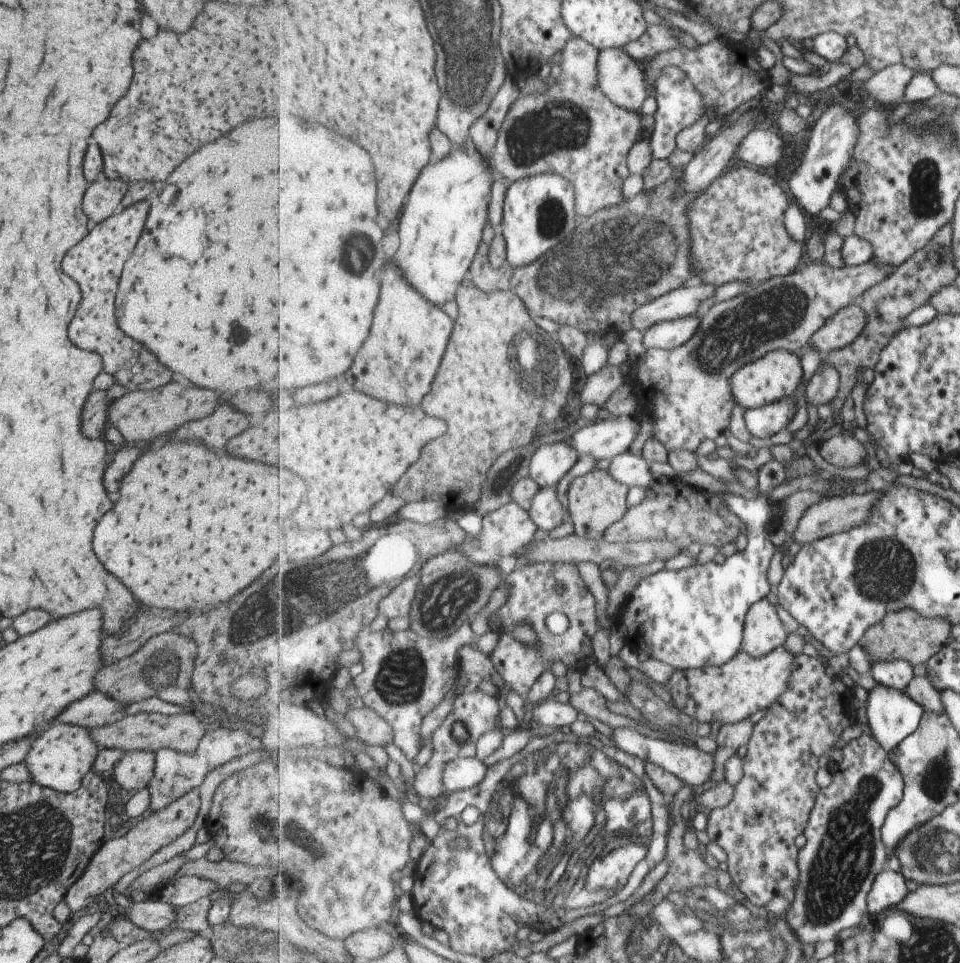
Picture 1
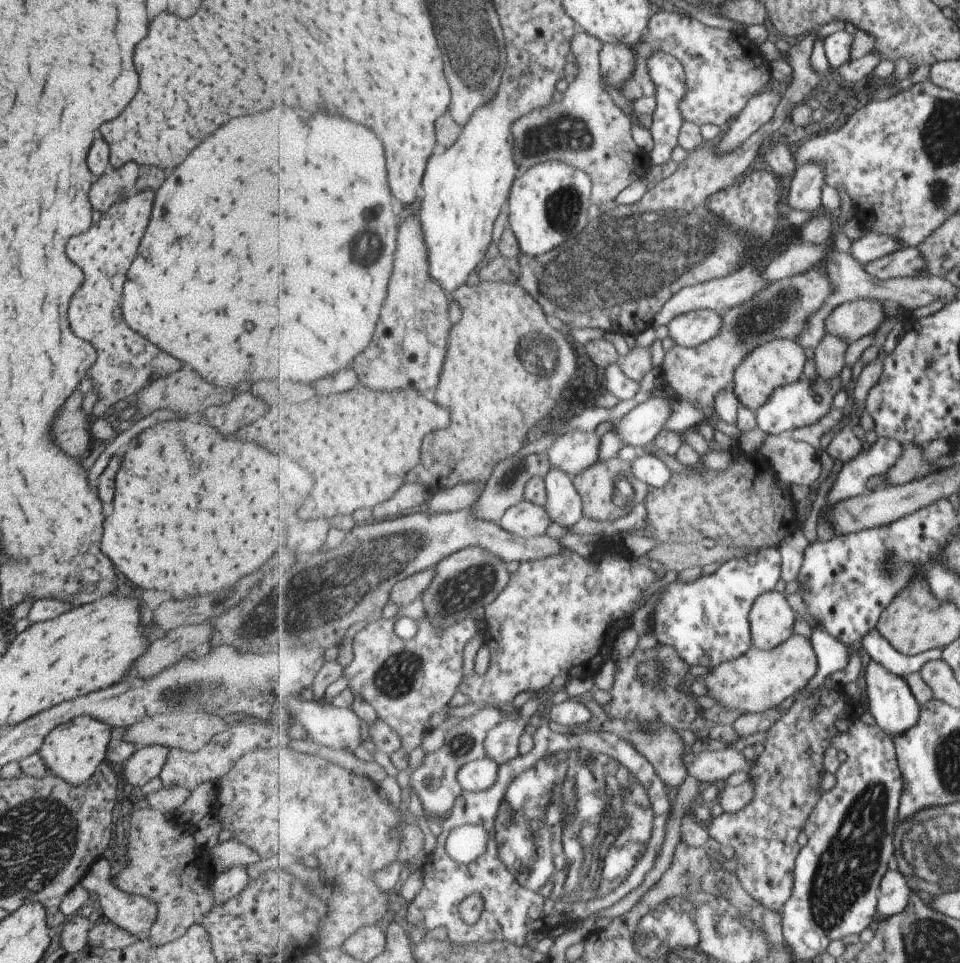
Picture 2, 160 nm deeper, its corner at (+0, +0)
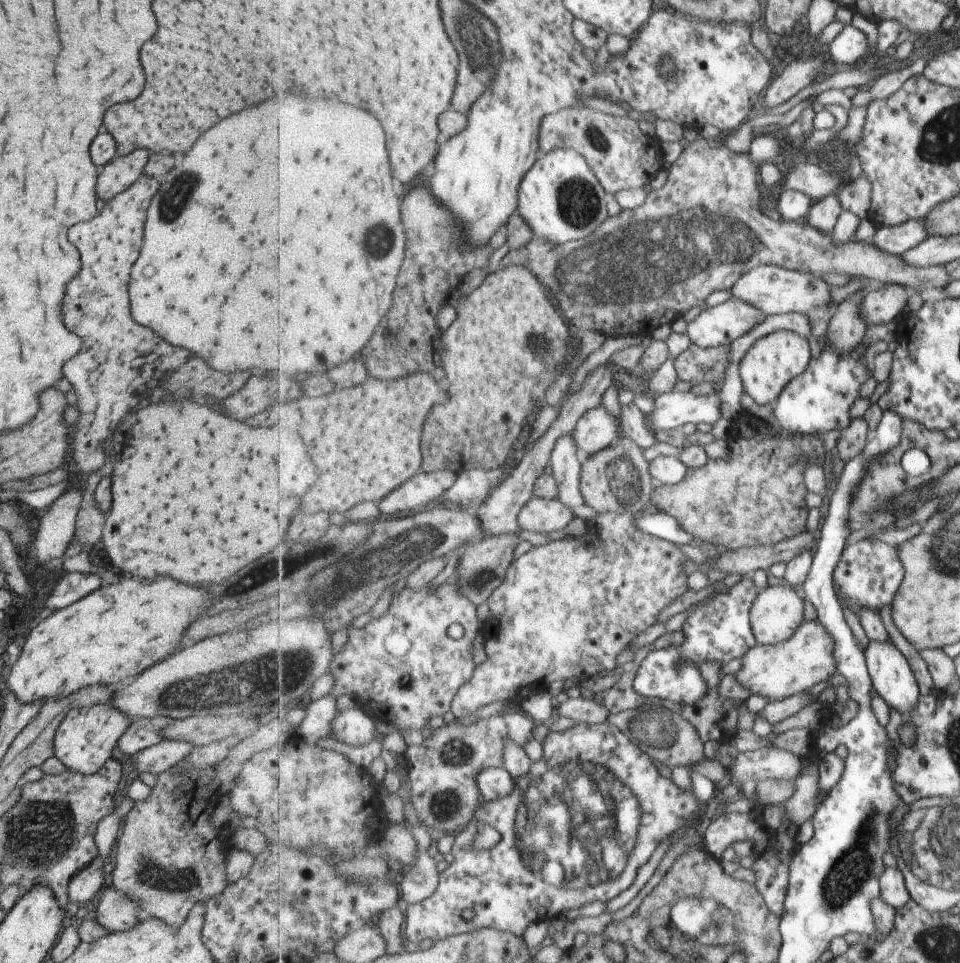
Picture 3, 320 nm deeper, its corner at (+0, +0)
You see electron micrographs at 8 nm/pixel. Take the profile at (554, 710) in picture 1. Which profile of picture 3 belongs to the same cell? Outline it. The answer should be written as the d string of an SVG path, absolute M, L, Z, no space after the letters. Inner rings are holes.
M582 694L574 699L567 699L558 705L559 716L572 718L577 723L600 725L607 723L613 716L607 705L601 704L599 698L585 698Z

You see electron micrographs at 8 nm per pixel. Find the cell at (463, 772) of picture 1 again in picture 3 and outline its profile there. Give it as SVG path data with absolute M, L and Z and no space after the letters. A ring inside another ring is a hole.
M505 767L485 768L479 773L478 785L487 801L507 798L516 787L513 775Z

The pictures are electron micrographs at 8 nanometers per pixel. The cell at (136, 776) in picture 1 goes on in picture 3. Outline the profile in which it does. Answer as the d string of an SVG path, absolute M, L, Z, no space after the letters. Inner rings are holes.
M161 739L158 743L135 754L137 772L150 772L157 776L169 771L193 750L194 744L181 739Z

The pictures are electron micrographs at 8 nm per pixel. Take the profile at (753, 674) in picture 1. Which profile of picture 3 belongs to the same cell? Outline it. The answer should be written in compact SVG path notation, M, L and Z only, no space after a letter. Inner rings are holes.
M815 619L805 620L798 631L781 644L755 645L742 658L742 668L735 677L751 694L778 701L807 692L809 688L827 681L827 678L835 674L837 668L835 639L827 627Z

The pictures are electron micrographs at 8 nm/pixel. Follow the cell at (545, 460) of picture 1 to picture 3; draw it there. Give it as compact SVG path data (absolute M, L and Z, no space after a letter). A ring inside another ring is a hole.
M603 405L588 410L577 423L573 434L578 447L587 452L588 456L611 447L622 436L619 420L611 412L607 412Z

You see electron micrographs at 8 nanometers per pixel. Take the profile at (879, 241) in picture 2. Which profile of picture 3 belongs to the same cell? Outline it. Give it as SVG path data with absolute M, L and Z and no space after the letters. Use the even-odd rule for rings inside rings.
M911 219L900 225L878 227L873 243L888 253L903 256L929 238L926 222L925 219Z

